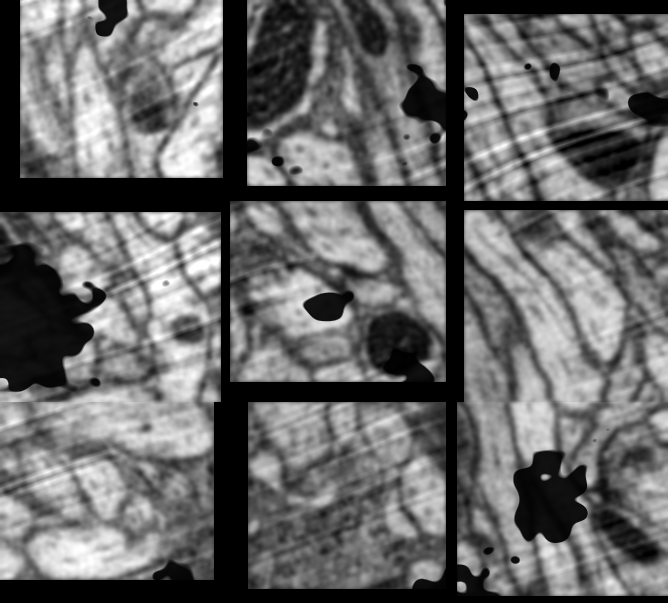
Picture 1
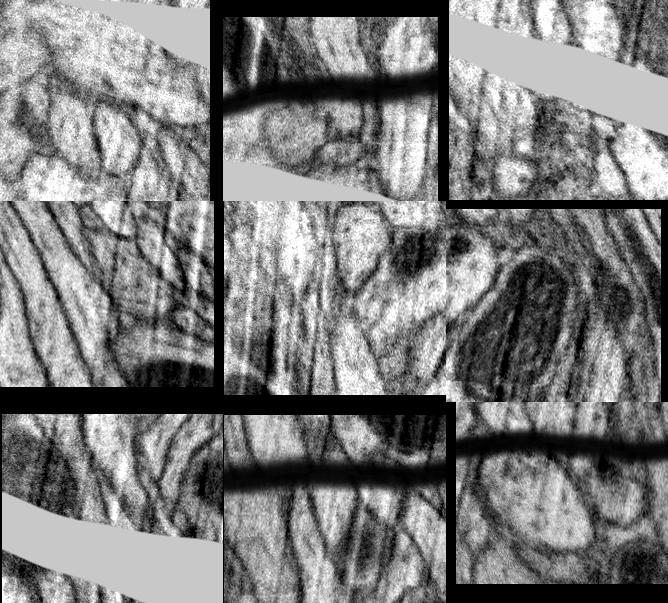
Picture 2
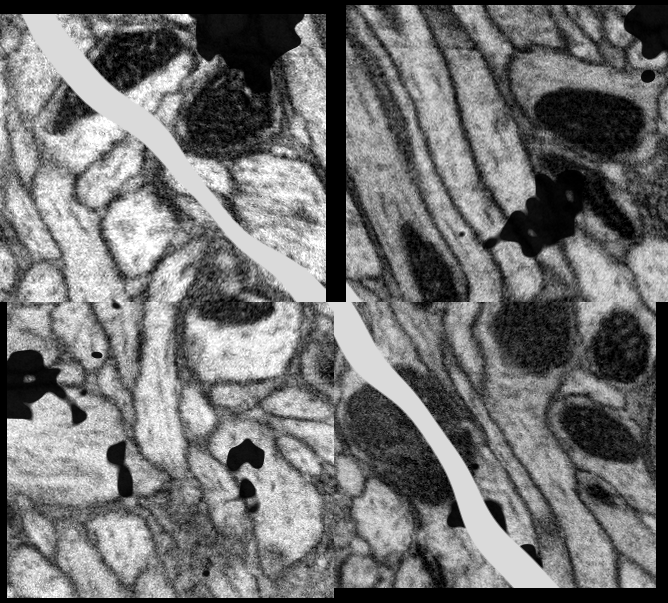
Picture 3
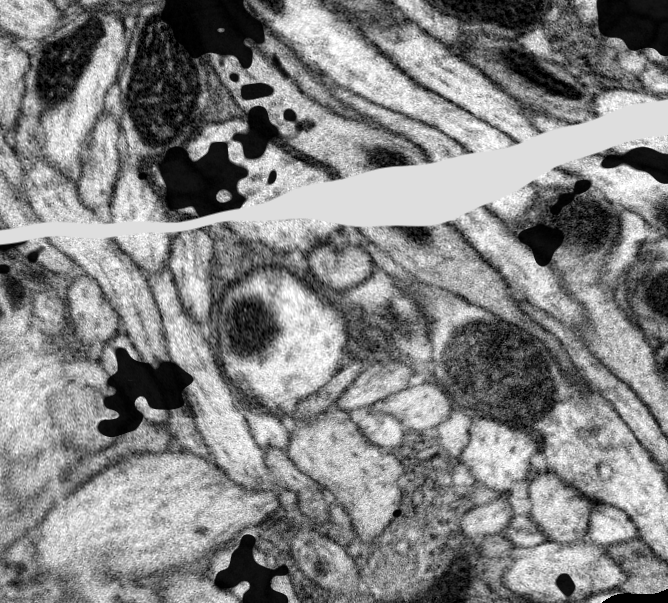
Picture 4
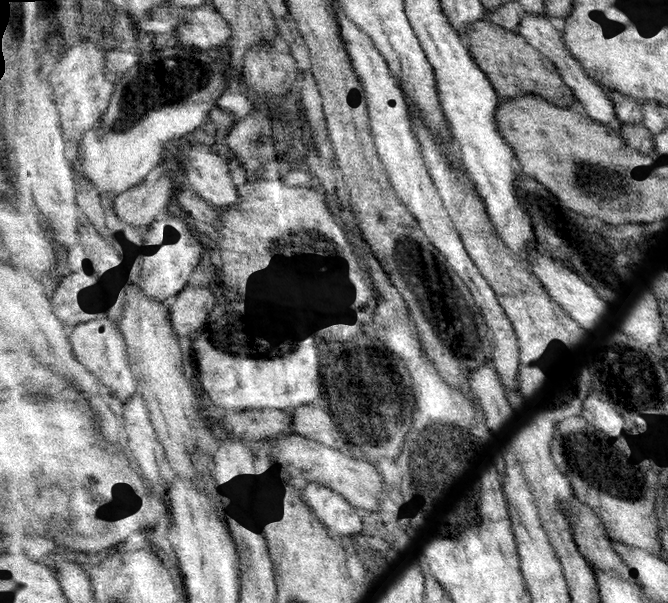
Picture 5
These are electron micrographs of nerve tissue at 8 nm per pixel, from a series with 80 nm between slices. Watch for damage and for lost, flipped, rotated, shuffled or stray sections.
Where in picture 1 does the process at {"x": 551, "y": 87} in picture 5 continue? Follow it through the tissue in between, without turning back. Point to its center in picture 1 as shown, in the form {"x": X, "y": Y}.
{"x": 581, "y": 69}

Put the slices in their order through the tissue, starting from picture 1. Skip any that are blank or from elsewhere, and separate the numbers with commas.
1, 2, 4, 3, 5

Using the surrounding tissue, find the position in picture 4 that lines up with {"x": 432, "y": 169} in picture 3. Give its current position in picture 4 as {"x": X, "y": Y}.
{"x": 333, "y": 82}

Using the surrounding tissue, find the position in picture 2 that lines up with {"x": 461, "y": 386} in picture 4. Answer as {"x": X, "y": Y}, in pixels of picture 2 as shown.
{"x": 633, "y": 27}

